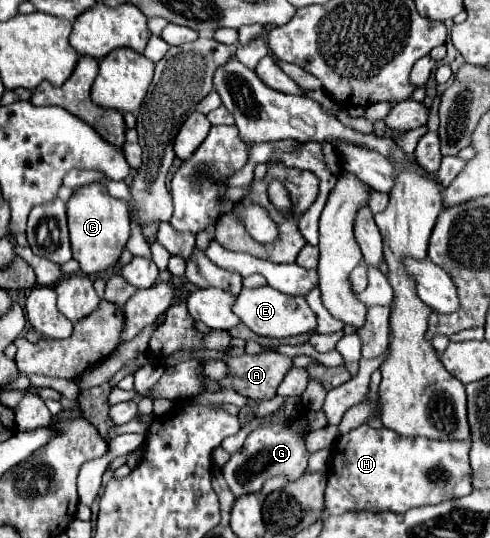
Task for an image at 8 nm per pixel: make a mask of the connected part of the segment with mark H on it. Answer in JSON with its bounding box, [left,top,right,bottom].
[325,425,473,515]

